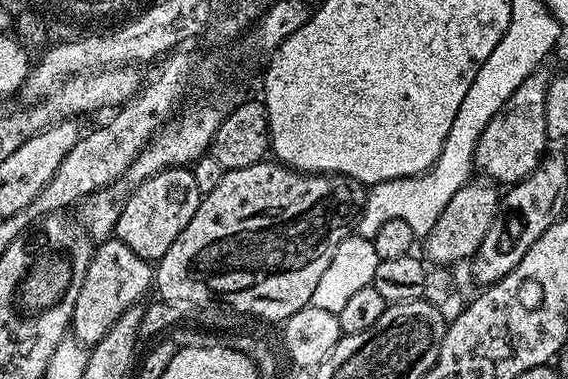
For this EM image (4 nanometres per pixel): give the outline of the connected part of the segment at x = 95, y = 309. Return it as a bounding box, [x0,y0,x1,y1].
[70,237,154,345]

